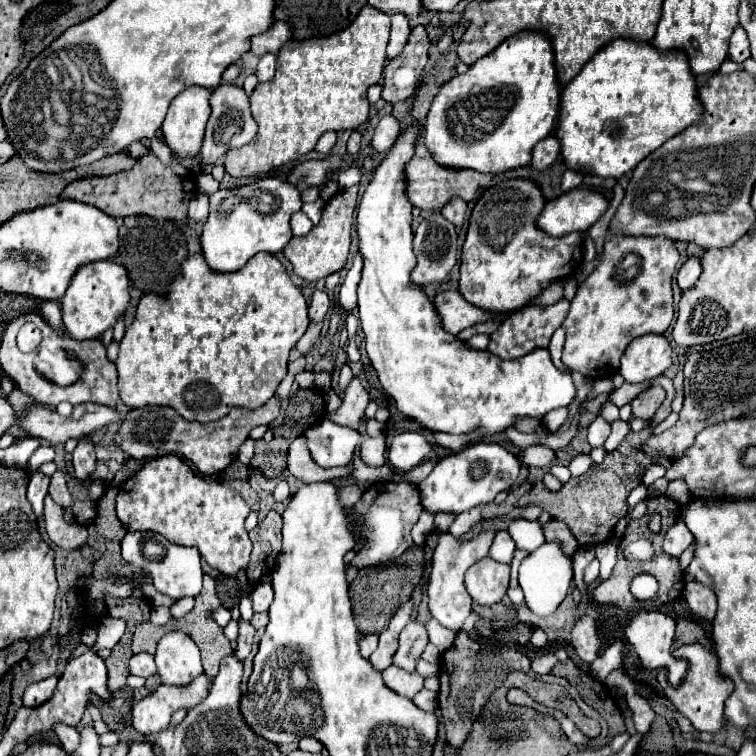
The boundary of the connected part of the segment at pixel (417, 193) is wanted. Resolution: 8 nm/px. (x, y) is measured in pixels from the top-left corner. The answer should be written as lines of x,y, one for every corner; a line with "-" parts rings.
419,139
416,143
416,154
408,162
406,174
408,174
408,198
420,210
440,210
454,196
462,198
464,202
472,202
478,192
490,188
490,182
494,178
492,174
480,174
480,172
472,172
472,170
450,170
450,168
442,168
440,164
436,164
432,160
432,156
428,154
428,150
426,150
422,139

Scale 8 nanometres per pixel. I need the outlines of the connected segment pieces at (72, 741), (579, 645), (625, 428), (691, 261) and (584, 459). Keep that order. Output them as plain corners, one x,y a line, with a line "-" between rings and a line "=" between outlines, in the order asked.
56,724
54,732
58,734
58,738
60,738
60,742
62,742
62,746
64,746
64,750
66,750
68,754
76,750
76,746
78,746
78,742
80,742
80,734
78,734
76,728
66,726
66,724
=
584,616
582,620
578,620
572,628
572,646
576,650
576,654
584,660
584,662
594,662
594,658
598,656
598,650
602,646
602,636
596,628
596,622
588,616
=
616,420
616,422
612,422
612,434
610,434
610,436
608,436
608,440
604,442
606,452
614,450
614,448
624,440
624,436
626,436
628,432
630,432
628,422
624,422
624,420
=
688,258
688,260
684,262
684,266
678,270
678,278
676,278
676,280
678,280
680,290
684,292
684,290
692,288
692,286
696,284
700,272
702,272
702,268
700,268
700,258
=
580,454
580,456
576,456
576,458
574,458
574,468
570,470
570,472
572,472
572,478
584,474
590,466
592,466
592,460
590,460
588,454

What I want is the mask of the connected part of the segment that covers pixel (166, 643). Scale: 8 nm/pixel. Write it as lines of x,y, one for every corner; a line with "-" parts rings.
168,632
162,636
154,658
164,684
188,686
202,672
200,650
182,632

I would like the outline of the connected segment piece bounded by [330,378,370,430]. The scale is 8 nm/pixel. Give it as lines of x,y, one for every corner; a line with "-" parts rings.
352,378
352,382
348,384
346,392
344,392
344,402
338,408
336,414
330,416
330,420
334,420
336,424
360,430
362,422
364,422
364,410
368,406
368,392
364,390
362,382
358,378

